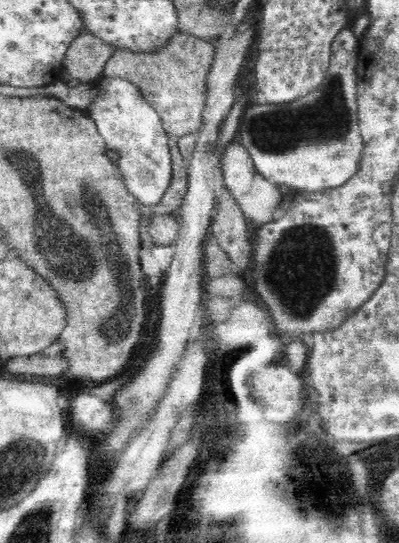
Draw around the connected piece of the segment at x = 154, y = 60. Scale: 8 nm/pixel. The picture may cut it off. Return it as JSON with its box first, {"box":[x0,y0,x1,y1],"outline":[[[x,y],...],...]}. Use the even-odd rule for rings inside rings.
{"box":[102,31,214,138],"outline":[[[179,31],[175,33],[175,35],[171,35],[171,37],[169,37],[169,41],[167,41],[167,43],[161,47],[161,49],[155,49],[155,51],[137,51],[137,53],[133,53],[130,49],[116,49],[116,52],[113,53],[113,55],[109,58],[109,61],[107,61],[102,76],[126,79],[127,81],[134,83],[140,89],[143,97],[157,110],[157,113],[160,115],[162,124],[164,125],[165,132],[168,134],[168,136],[180,138],[185,135],[189,135],[189,133],[198,134],[199,129],[203,127],[202,111],[206,102],[206,95],[208,94],[206,93],[206,83],[208,82],[208,73],[214,60],[214,53],[214,44],[211,41],[208,42],[207,40],[202,40],[201,38],[189,34],[188,32]]]}

